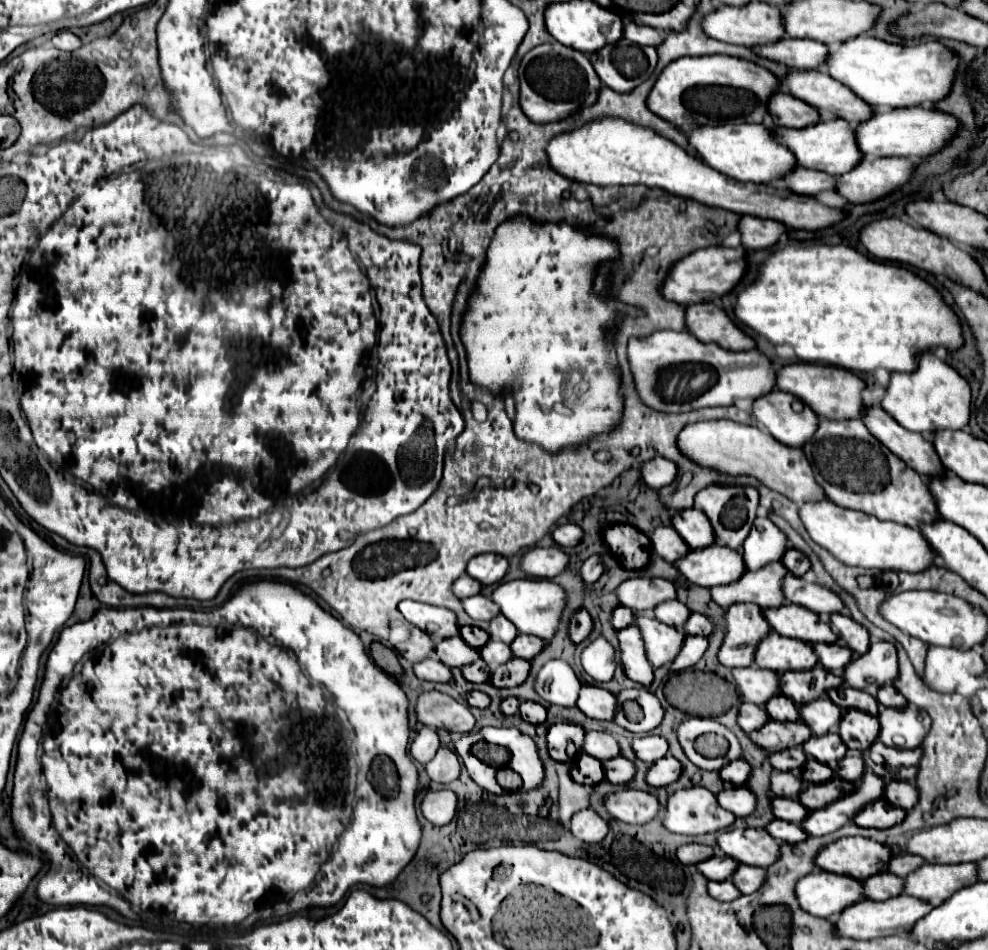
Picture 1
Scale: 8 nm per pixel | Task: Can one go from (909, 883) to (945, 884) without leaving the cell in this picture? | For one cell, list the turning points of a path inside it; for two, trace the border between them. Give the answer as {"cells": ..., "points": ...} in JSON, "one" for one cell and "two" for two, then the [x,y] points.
{"cells":"one","points":[[939,879]]}

